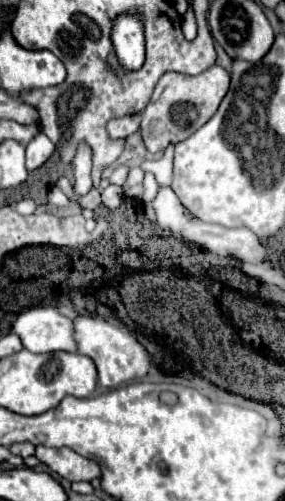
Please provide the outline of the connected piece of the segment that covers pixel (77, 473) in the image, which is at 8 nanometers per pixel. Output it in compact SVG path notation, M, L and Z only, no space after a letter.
M37 445L35 457L69 481L93 481L101 477L101 465L97 461L81 457L69 447Z

